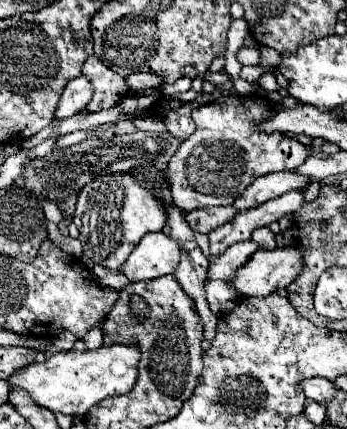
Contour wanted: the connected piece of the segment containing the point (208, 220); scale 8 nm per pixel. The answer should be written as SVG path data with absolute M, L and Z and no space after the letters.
M224 206L224 208L202 208L196 212L184 212L184 218L188 220L188 224L194 232L208 234L208 232L216 230L218 226L232 222L234 214L236 214L234 206Z

